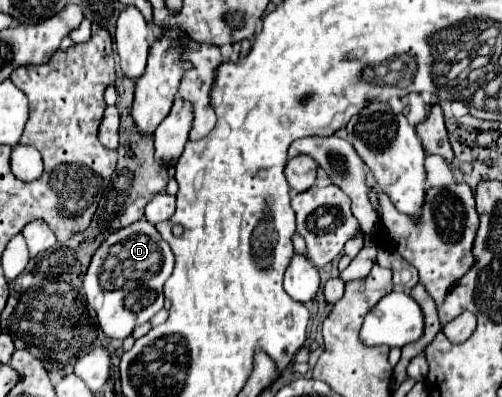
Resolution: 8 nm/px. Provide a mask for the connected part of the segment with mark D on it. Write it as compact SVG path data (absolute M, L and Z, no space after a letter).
M140 219L128 227L110 233L94 251L84 275L86 303L96 311L96 319L106 337L126 339L134 325L146 323L164 305L162 285L172 273L174 255L158 229Z

